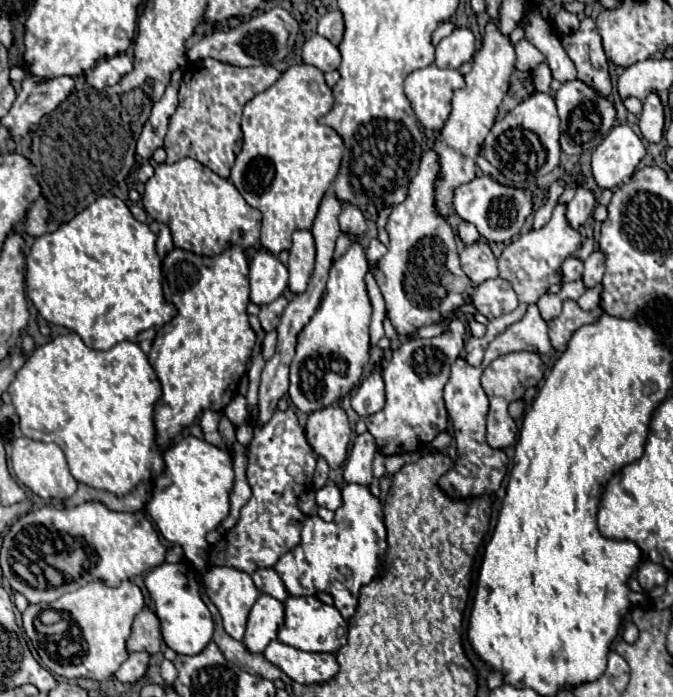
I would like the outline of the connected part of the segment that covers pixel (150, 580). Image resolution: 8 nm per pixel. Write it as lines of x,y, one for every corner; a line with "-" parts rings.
190,563
158,565
146,573
144,583
146,583
146,589
148,589
154,605
156,605
156,617
160,619
164,643
180,655
196,655
212,639
214,623
212,623
212,615
210,615
206,603
200,597
198,573
194,569
182,569
182,567
192,567
192,565

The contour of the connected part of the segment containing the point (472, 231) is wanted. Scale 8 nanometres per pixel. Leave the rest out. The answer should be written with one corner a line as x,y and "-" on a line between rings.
462,221
462,223
458,225
458,235
460,235
460,239
464,241
464,245
476,243
476,241
480,239
478,229
476,229
472,223
466,223
466,221

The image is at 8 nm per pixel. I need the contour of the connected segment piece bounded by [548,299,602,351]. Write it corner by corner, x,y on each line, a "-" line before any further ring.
572,299
564,301
562,313
548,323
552,347
556,351
564,351
566,345
568,345
568,341
570,341
570,337
572,337
572,333
576,333
584,325
596,323
600,315
602,315
602,311
598,311
598,309
594,309
594,311
582,311
576,301
572,301

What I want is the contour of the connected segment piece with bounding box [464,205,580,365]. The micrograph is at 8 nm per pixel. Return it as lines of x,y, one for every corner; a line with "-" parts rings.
556,205
552,219
538,231
528,231
524,235
520,235
518,239
514,239
512,243
508,243
502,251
502,255
498,257
498,267
500,267
500,275
510,281
512,289
518,293
518,307
502,317
490,319
486,325
486,335
476,339
470,337
466,339
466,361
470,365
480,365
482,363
482,353
488,347
488,343
502,333
506,327
510,327
512,323
518,321
518,317
524,317
526,307
530,303
536,303
552,285
560,285
562,283
562,273
560,273
560,265
564,263
566,257
570,257
572,253
576,253
576,249
580,247
580,233
574,231
572,227
568,227
568,221
564,217
564,205

